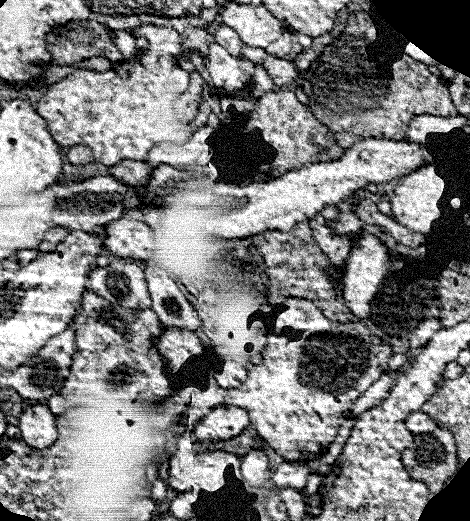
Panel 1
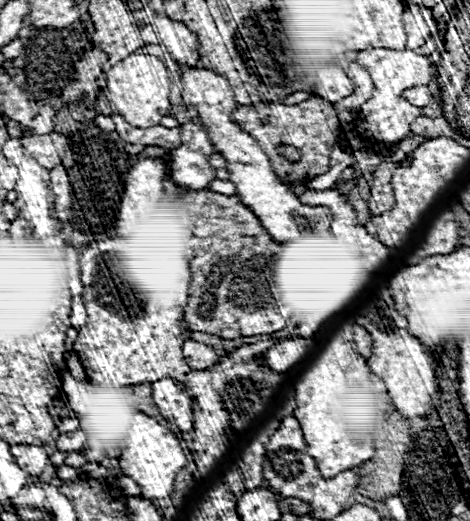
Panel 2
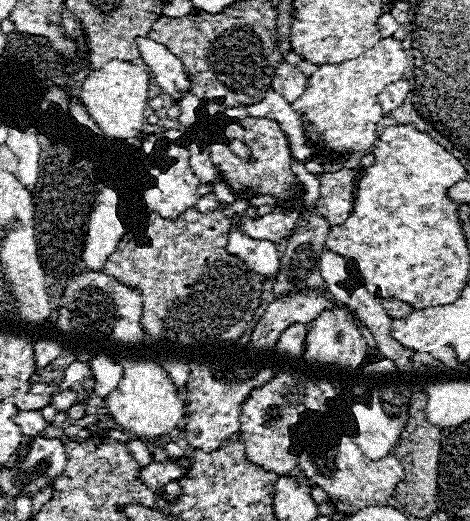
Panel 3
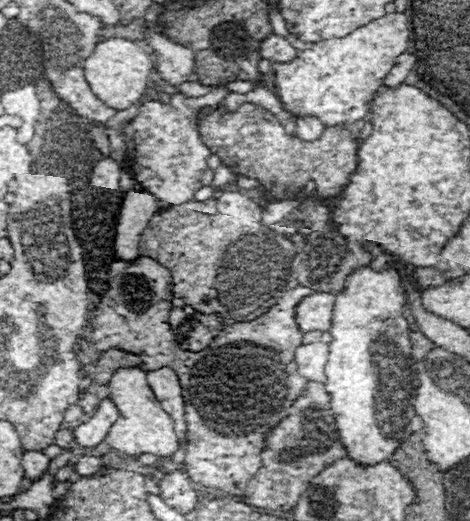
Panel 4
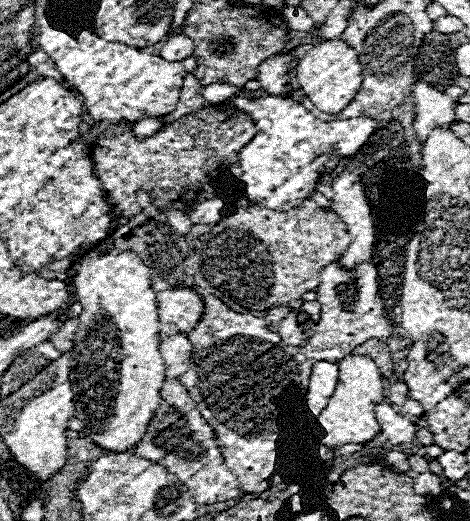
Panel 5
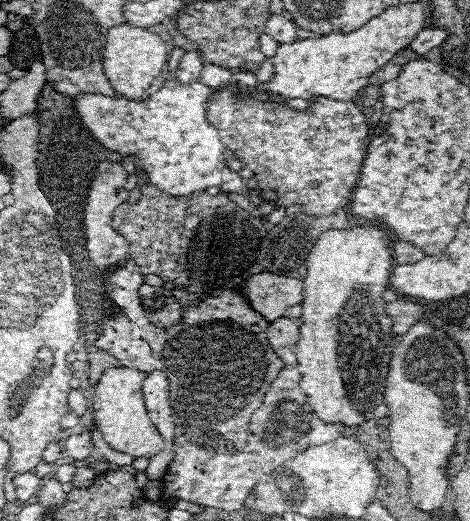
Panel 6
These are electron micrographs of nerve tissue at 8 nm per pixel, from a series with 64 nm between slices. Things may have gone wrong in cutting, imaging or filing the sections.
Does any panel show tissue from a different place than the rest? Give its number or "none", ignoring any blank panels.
none

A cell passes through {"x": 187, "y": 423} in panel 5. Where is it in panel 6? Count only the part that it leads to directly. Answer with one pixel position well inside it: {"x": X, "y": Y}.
{"x": 285, "y": 425}

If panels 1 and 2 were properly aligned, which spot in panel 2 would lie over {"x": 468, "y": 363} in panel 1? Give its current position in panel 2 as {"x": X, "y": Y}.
{"x": 7, "y": 198}

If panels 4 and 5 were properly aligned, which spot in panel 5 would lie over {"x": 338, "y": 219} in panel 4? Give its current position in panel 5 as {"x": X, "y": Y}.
{"x": 112, "y": 223}

